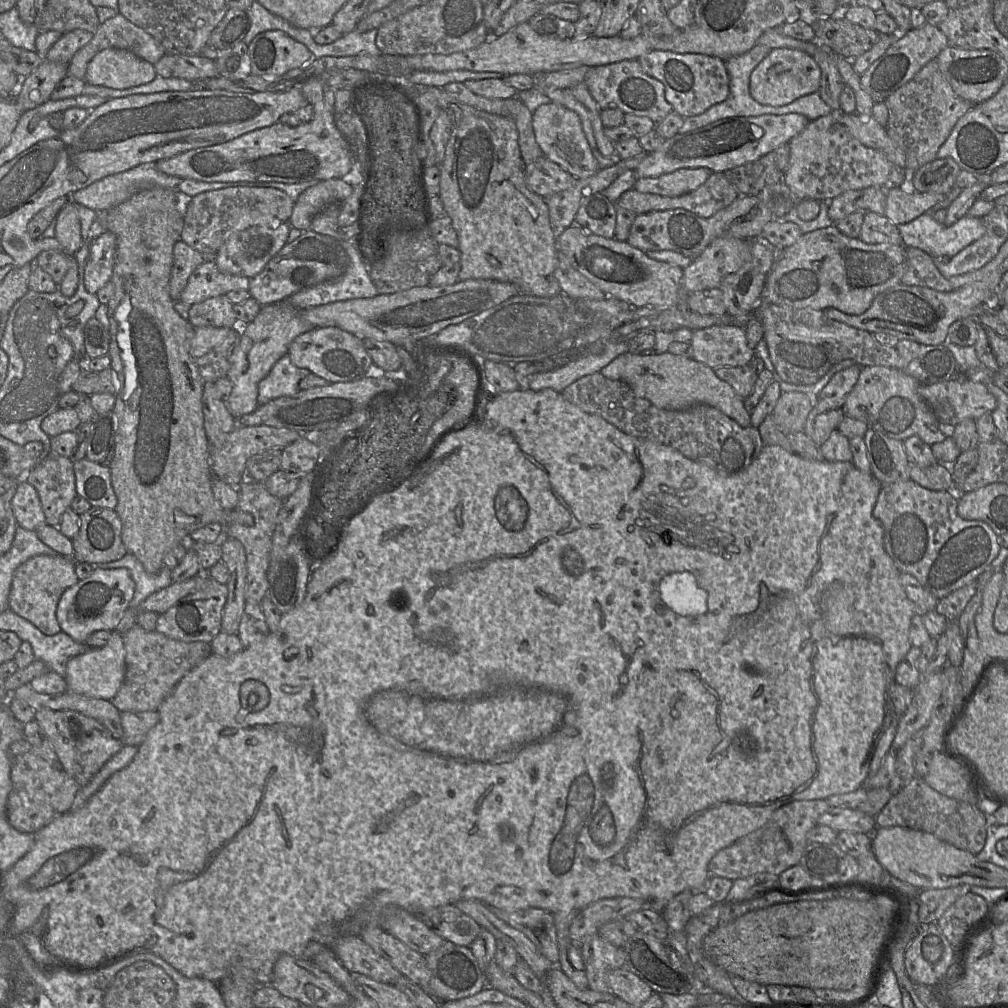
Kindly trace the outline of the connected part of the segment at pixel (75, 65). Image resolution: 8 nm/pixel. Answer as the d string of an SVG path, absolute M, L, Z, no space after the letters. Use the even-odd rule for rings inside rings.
M118 12L101 23L90 42L74 54L68 75L84 80L89 62L107 48L129 50L153 65L166 54L159 41Z

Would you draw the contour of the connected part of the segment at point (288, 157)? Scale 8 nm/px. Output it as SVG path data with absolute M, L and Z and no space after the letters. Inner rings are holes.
M310 77L301 84L300 90L313 108L311 121L295 127L277 122L222 144L189 150L160 160L156 162L157 169L181 179L204 182L302 183L347 176L354 166L354 155L336 127L334 110L330 110L324 101L323 83L317 77Z

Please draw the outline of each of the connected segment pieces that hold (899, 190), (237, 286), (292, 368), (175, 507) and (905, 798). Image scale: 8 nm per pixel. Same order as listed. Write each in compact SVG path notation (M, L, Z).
M908 185L886 188L885 216L895 225L913 221L930 211L946 195L921 193L912 190Z
M207 257L190 275L180 301L193 305L208 298L226 295L232 290L247 290L250 279L220 271L212 257Z
M288 355L281 357L258 384L258 404L296 394L300 390L300 380L310 373L306 368L295 366Z
M151 188L138 192L123 203L105 210L98 211L99 221L106 231L115 234L117 239L117 250L111 282L114 285L114 293L107 304L107 314L110 320L110 346L108 355L111 358L111 366L116 373L116 379L120 373L120 357L124 365L124 384L122 389L116 395L116 402L113 413L117 417L117 432L115 437L115 454L110 464L111 483L117 497L117 505L115 508L122 522L122 542L128 553L133 554L143 565L146 572L150 574L157 573L163 566L164 556L176 545L185 544L189 540L189 535L208 524L218 523L223 527L231 524L242 524L251 526L254 524L254 518L250 513L240 510L225 510L215 500L212 483L214 476L210 468L210 444L204 429L204 415L202 410L203 383L199 369L196 365L196 359L190 354L191 341L194 336L195 328L183 319L174 308L174 300L169 294L169 282L173 267L173 249L184 225L185 218L185 202L181 201L181 195L175 189L167 188Z
M913 777L898 793L892 795L888 803L875 816L877 827L900 826L933 834L954 847L973 855L984 847L987 828L994 810L986 810L981 805L971 805L940 794L924 782Z

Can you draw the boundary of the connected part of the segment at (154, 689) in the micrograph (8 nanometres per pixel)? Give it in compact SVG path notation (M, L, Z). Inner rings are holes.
M138 624L122 634L122 638L126 653L125 678L111 700L121 713L157 711L179 681L212 653L209 643L174 640L155 630L147 631Z

